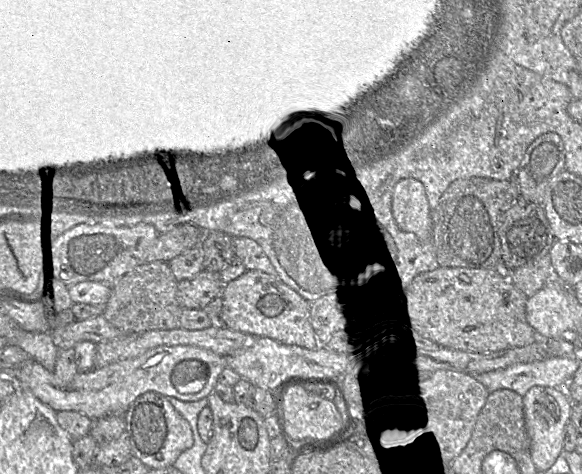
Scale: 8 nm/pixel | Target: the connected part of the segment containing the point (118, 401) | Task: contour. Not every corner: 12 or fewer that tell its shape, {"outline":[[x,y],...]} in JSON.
{"outline":[[160,346],[59,380],[37,362],[17,380],[55,412],[124,416],[147,392],[214,393],[225,357]]}

